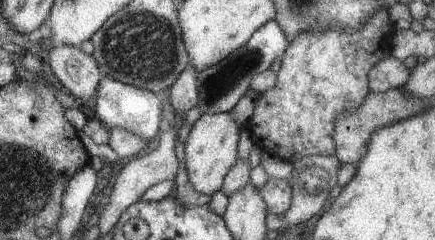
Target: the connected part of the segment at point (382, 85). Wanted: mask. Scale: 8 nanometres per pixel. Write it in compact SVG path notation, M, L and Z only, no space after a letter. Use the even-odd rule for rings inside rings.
M388 54L367 73L368 91L386 92L388 88L401 88L408 82L408 78L410 70L404 67L402 61Z

